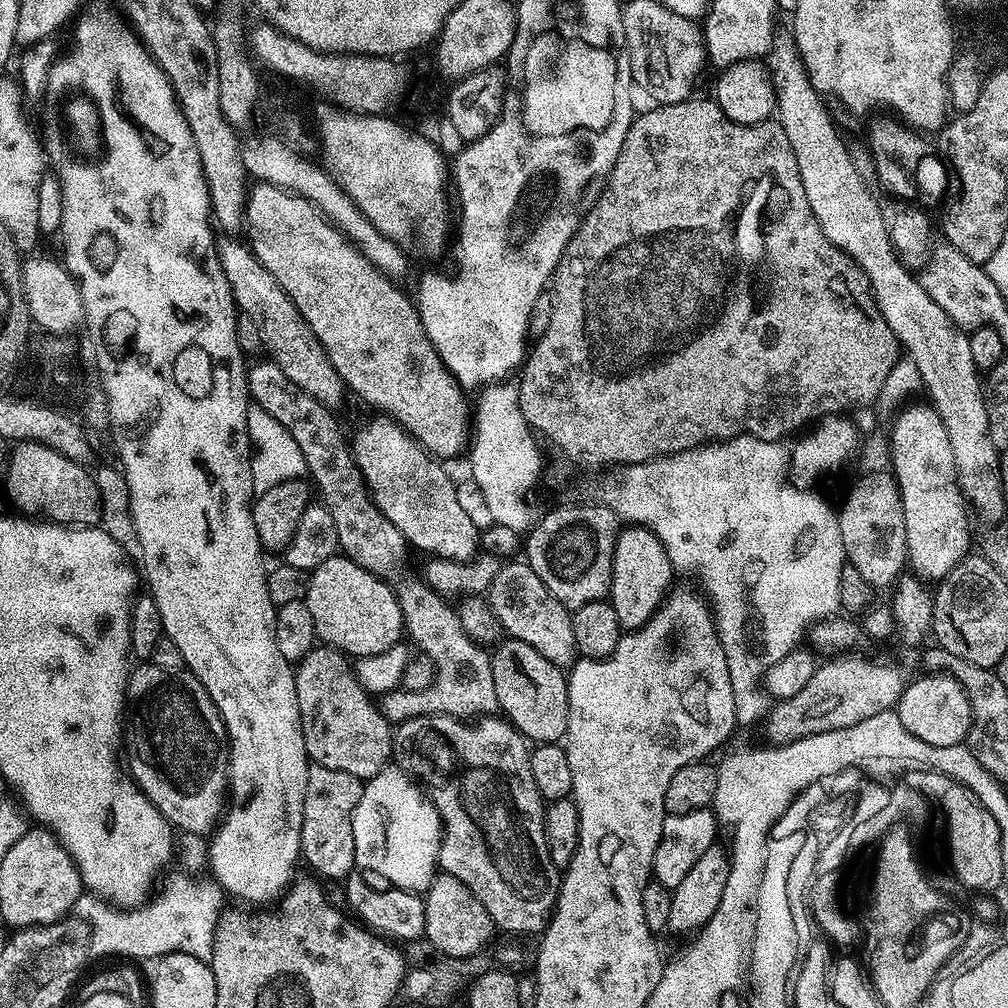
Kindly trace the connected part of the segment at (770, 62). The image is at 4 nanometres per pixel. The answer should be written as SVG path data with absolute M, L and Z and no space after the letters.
M790 34L773 35L772 47L768 49L766 63L776 95L774 116L790 141L794 158L798 158L798 174L802 178L802 190L806 190L806 202L810 202L810 210L814 210L814 218L818 218L818 226L822 226L822 234L826 234L826 238L830 238L834 246L838 246L868 275L872 295L875 296L876 305L880 307L880 312L890 326L892 335L900 341L903 351L916 364L923 391L925 393L928 391L927 399L931 407L935 408L936 413L942 418L946 426L946 434L950 434L950 450L954 450L956 481L959 482L960 491L964 493L964 499L970 505L971 511L975 515L977 512L984 520L1002 519L1005 481L1000 475L1001 453L994 446L994 442L990 442L986 392L982 387L981 373L976 371L974 358L970 354L969 333L959 328L946 314L946 310L942 310L942 306L938 306L938 302L934 302L934 298L930 298L930 294L922 290L915 275L905 268L900 257L893 250L881 203L877 203L872 197L867 184L856 170L851 156L846 152L843 140L832 125L832 116L824 105L825 97L817 92L816 87L810 82L795 38Z

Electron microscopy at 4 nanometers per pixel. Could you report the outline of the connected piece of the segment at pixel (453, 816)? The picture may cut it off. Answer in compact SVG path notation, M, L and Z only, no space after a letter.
M419 716L413 720L405 720L395 729L395 743L400 745L412 740L413 746L420 748L424 744L423 736L427 734L428 728L433 728L438 735L445 736L453 754L460 759L460 769L449 780L446 749L437 750L436 765L432 768L433 784L430 797L443 824L439 867L447 875L458 878L458 882L462 882L472 891L474 898L478 898L478 902L486 906L486 914L490 914L493 925L499 931L501 928L501 933L543 933L556 907L562 872L554 866L550 850L546 846L546 804L540 799L538 786L534 786L534 774L530 774L529 745L507 719L480 718L475 722L465 722L454 716Z

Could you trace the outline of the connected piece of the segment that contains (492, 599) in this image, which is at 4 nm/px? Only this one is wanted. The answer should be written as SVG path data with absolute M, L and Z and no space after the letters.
M527 562L501 563L492 579L492 585L487 590L486 599L492 606L492 613L500 622L501 629L511 639L526 642L526 646L534 646L546 662L554 662L561 670L571 669L578 659L576 643L574 642L574 626L572 612L565 608L548 587L534 574Z

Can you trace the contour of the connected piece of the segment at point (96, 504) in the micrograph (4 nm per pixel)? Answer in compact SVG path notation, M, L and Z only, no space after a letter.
M33 441L17 443L7 457L8 477L4 484L8 487L8 496L17 504L19 511L24 514L39 513L53 524L66 524L69 526L96 526L100 522L100 495L96 485L95 475L85 465L71 461L58 450L48 446L36 444Z

